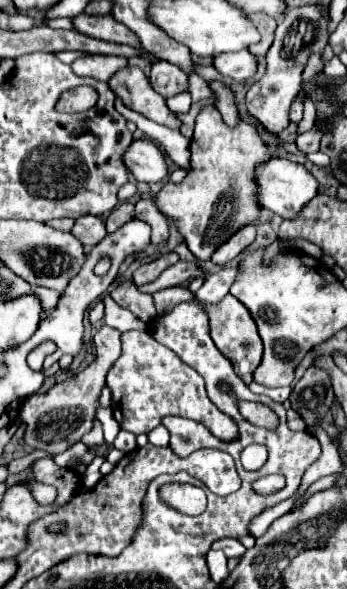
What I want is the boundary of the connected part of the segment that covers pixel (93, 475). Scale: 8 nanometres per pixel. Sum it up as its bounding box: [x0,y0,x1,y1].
[82,456,105,489]

